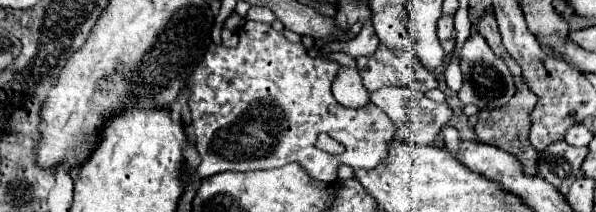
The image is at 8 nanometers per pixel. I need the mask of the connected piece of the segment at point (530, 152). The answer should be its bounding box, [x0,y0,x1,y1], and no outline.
[475,75,537,173]

